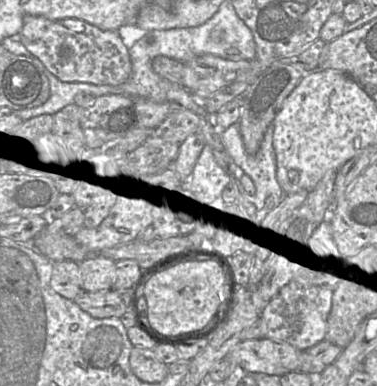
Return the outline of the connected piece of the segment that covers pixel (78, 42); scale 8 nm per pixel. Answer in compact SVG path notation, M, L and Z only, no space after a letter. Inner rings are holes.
M28 16L18 38L63 83L117 86L132 74L129 49L118 29L103 29L77 18Z

